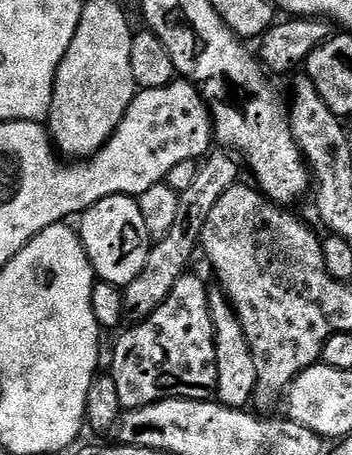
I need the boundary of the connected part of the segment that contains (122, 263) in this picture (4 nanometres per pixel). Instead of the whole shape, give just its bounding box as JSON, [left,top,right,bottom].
[80,197,152,287]

